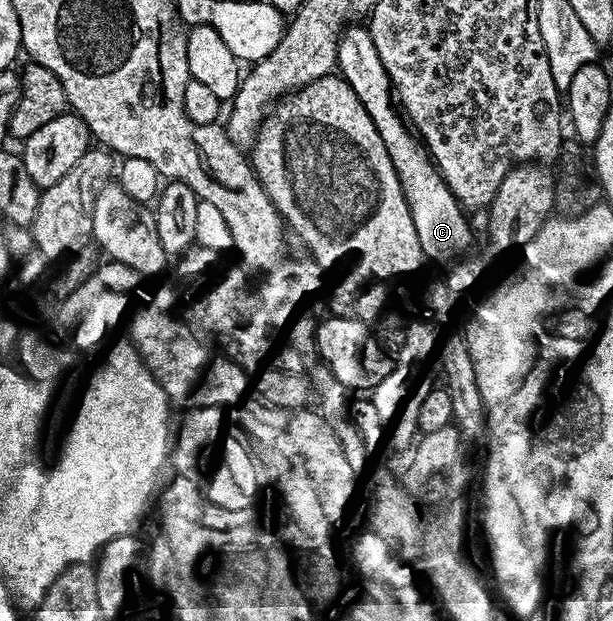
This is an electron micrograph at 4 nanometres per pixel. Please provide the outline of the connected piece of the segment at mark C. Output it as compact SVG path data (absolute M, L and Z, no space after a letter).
M347 25L339 36L337 71L360 98L361 105L368 111L385 149L388 150L389 160L401 183L413 226L416 227L416 236L420 240L423 257L429 261L452 260L464 253L472 242L470 226L464 216L465 211L448 190L425 149L418 145L415 135L409 131L407 123L396 107L390 78L384 70L383 63L380 62L369 29L363 25L362 27L352 25Z

